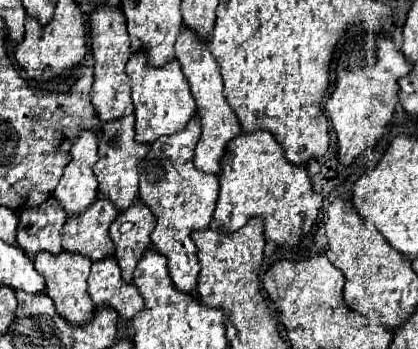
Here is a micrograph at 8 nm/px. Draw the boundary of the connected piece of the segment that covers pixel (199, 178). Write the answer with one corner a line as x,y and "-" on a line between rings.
195,114
181,132
157,138
151,144
147,156
139,162
139,198
151,208
153,216
157,218
157,226
151,232
151,244
157,248
157,252
167,256
169,276
173,284
183,292
191,292
197,286
199,274
197,248
191,240
191,232
209,226
219,192
217,176
205,174
193,164
199,134
201,124
199,116

